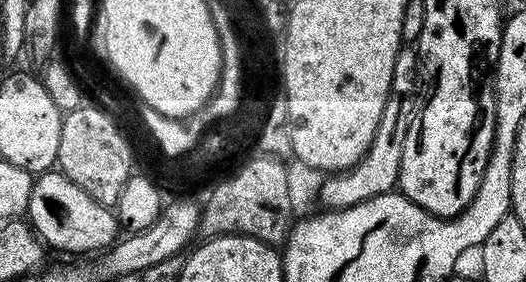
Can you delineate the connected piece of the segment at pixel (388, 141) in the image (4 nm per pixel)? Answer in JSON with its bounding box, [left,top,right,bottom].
[319,44,420,210]

